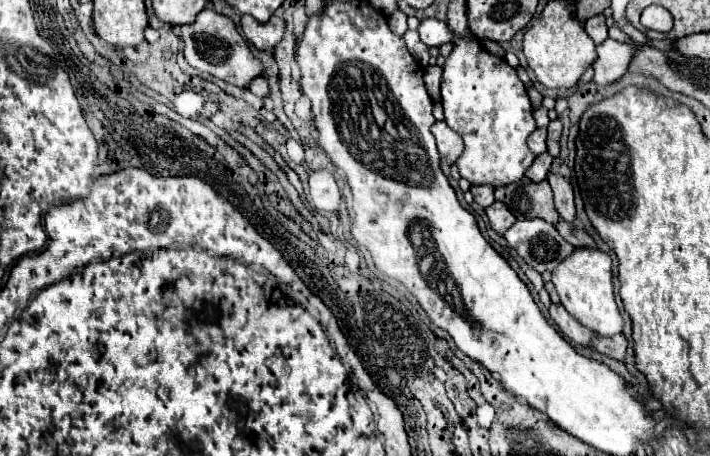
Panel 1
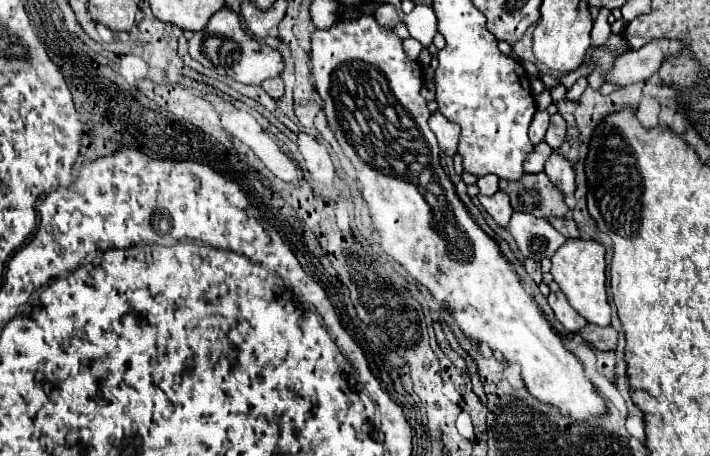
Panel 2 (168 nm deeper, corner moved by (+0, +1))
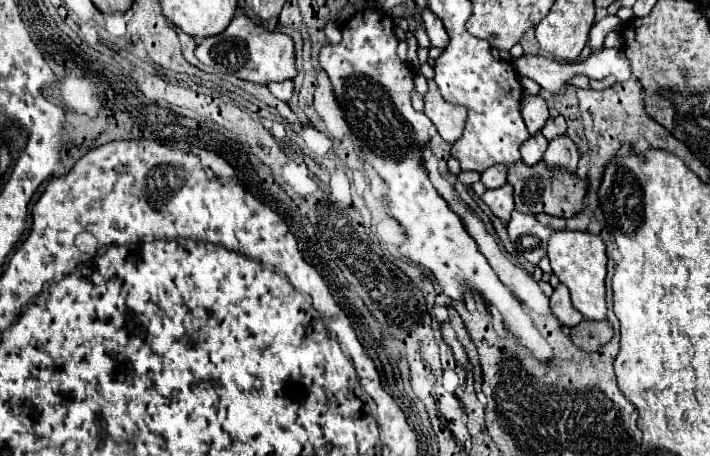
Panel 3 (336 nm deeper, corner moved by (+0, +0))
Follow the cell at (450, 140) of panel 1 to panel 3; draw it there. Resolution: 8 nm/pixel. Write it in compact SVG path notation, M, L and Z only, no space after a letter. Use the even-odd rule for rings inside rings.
M428 80L428 92L424 94L424 112L434 122L434 126L438 128L438 134L446 142L452 144L462 136L462 130L468 118L468 108L452 106L450 102L446 102L434 80Z

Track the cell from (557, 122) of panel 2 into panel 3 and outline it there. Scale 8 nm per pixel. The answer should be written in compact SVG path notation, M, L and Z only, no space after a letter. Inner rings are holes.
M564 116L548 118L548 122L546 122L544 128L542 128L542 134L544 134L548 140L552 140L552 138L564 134L564 132L566 132L566 120L564 120Z

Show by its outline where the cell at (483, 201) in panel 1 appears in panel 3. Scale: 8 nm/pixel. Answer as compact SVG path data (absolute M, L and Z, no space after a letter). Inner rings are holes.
M492 166L488 170L482 172L482 184L486 188L500 188L506 184L506 176L508 176L508 166Z

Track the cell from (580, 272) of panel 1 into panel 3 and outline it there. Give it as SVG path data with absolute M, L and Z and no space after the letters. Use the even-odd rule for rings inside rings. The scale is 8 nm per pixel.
M556 230L548 240L548 258L552 272L560 278L562 284L570 288L574 308L586 320L604 320L606 318L606 244L600 236L590 232L576 232L576 230Z

